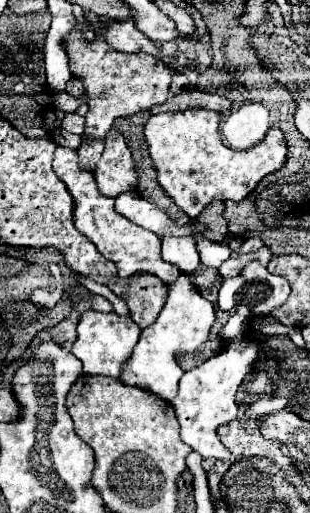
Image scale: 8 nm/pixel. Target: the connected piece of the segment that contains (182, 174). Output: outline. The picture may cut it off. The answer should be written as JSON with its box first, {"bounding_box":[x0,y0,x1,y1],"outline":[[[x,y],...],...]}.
{"bounding_box":[145,109,287,219],"outline":[[[209,109],[151,115],[145,123],[145,137],[161,187],[191,219],[215,199],[223,203],[243,201],[265,175],[279,171],[287,161],[287,139],[277,125],[271,125],[265,139],[255,147],[231,151],[219,137],[219,113]]]}

